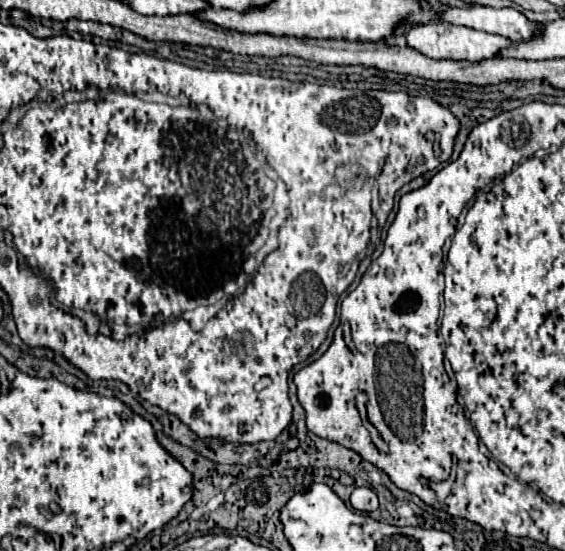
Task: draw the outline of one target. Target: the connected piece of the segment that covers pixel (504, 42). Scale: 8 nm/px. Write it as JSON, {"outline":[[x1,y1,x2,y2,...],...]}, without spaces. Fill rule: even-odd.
{"outline":[[425,23,425,25,413,25,405,29,405,37,407,37,407,45,411,49,417,49,419,53,431,57,431,59,467,59,467,61,477,61,477,59,487,59,487,57,495,57,495,53,501,47,507,47,511,41,501,37,501,35,491,35,491,33,483,33,483,31,475,31,469,27,457,27,457,25,449,25,449,23]]}

